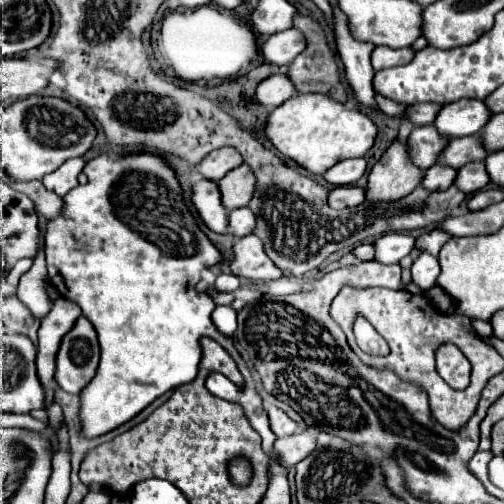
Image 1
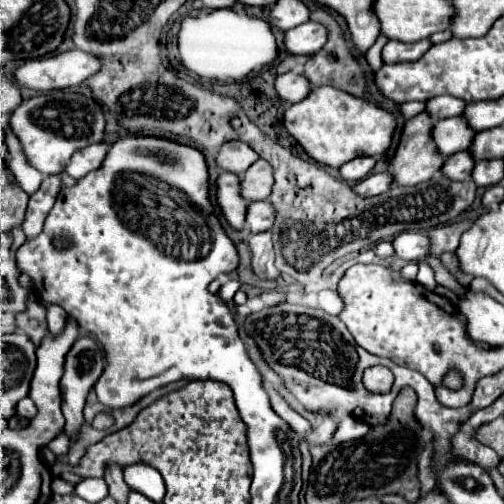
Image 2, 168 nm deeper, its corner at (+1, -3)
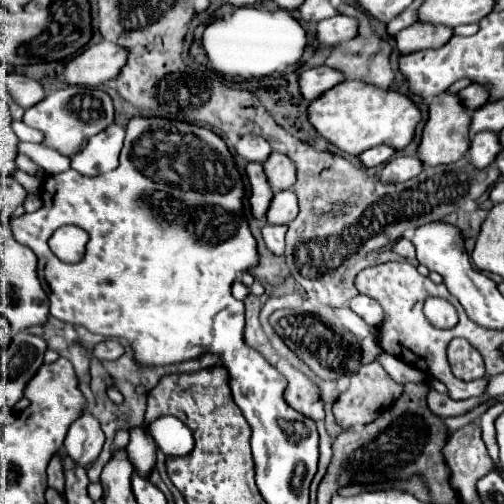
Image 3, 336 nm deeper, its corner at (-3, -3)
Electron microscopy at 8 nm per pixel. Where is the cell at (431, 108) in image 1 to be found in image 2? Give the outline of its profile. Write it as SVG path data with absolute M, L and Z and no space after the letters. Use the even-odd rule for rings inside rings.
M441 95L441 97L433 97L427 101L425 111L437 119L445 119L445 117L457 117L461 115L465 107L465 101L461 99L453 99L451 95Z

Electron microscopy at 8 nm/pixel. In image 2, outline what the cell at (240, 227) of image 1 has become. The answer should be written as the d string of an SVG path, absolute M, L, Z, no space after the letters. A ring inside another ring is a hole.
M257 201L249 203L245 225L251 233L267 231L273 225L273 207L269 207L269 201Z

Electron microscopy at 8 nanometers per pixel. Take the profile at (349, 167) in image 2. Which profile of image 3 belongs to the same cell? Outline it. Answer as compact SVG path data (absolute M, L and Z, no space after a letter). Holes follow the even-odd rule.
M377 145L377 147L371 147L371 149L363 151L363 153L359 155L359 159L361 159L361 163L363 163L365 167L377 167L377 165L387 163L395 153L397 153L397 151L395 151L393 147L389 147L389 145Z

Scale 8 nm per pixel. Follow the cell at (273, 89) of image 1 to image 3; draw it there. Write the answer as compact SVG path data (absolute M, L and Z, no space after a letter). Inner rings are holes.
M315 67L315 69L305 69L299 77L299 87L301 93L305 95L305 99L315 101L319 95L323 95L325 91L329 91L331 87L335 87L337 83L345 81L345 75L333 67Z

